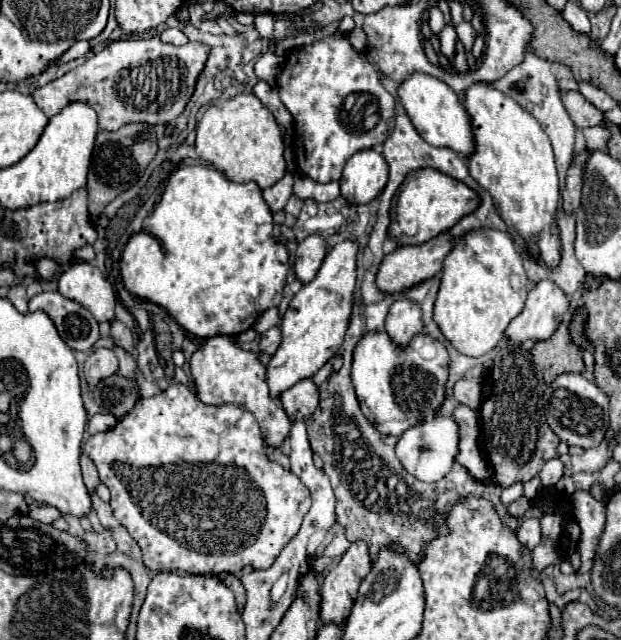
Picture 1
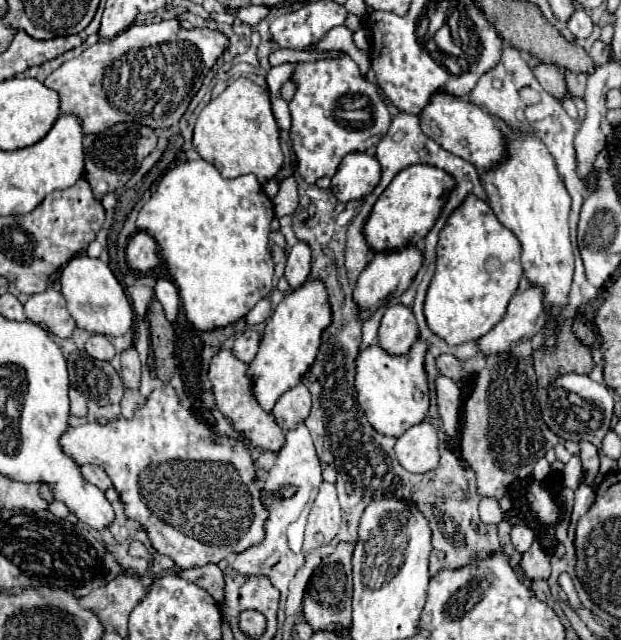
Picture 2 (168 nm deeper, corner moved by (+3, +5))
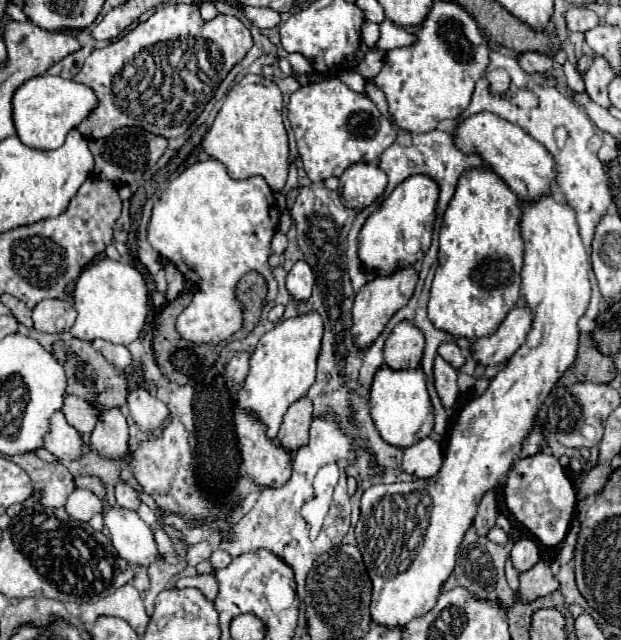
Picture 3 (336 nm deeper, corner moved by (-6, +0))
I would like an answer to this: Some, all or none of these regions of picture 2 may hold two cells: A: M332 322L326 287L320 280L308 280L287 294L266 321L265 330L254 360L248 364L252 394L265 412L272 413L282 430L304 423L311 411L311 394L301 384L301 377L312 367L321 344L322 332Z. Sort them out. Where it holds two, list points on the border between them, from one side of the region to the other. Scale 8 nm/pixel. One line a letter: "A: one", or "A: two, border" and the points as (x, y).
A: two, border (300, 383), (290, 387), (275, 402), (271, 410), (272, 412)

